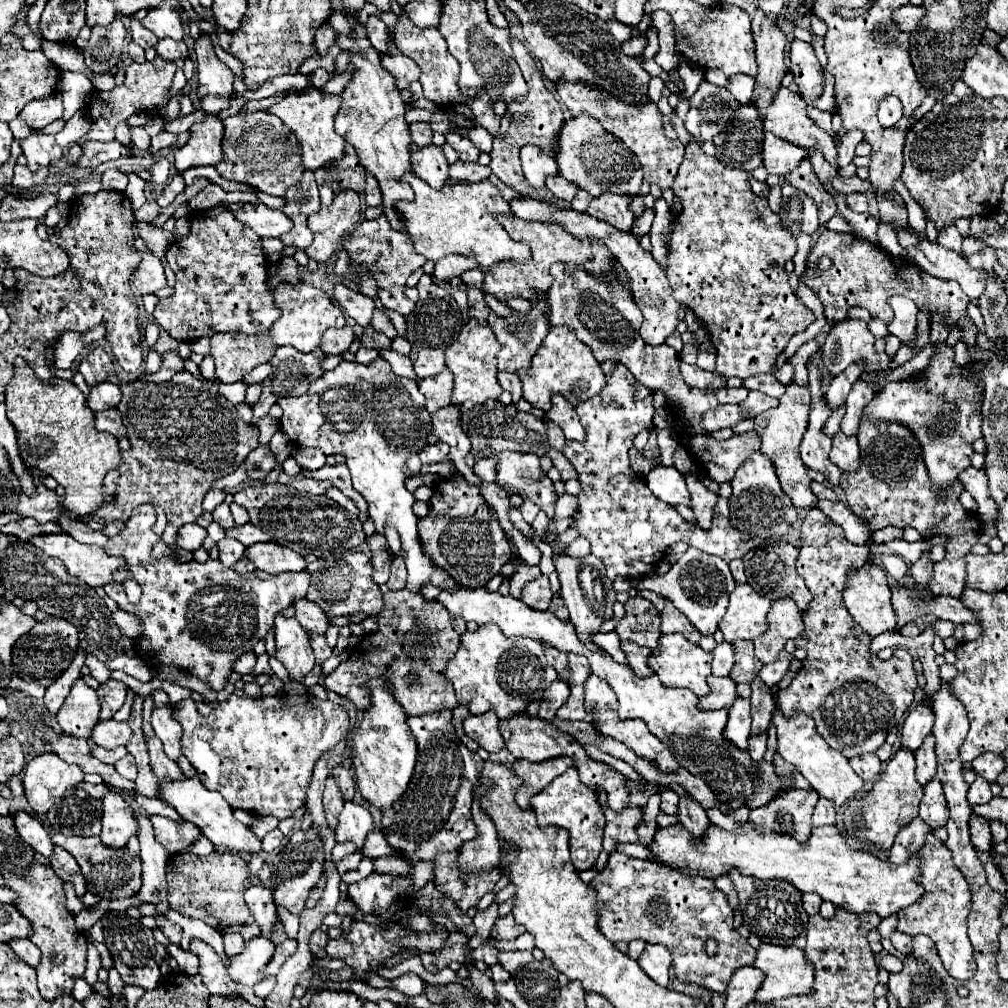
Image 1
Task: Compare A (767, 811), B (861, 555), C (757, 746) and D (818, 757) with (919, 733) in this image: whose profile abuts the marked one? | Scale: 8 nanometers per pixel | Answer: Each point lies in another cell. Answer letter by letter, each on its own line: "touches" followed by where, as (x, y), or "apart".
A: apart
B: touches (905, 715)
C: apart
D: apart

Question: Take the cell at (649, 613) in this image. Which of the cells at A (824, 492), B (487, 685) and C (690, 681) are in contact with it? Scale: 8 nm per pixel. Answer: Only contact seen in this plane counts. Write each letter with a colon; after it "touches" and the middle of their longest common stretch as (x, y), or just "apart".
A: apart
B: apart
C: touches (657, 642)

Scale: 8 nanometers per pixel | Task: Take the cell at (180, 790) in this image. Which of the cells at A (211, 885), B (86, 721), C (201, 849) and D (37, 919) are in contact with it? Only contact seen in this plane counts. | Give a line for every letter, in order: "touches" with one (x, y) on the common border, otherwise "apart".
A: touches (230, 851)
B: apart
C: touches (210, 841)
D: apart

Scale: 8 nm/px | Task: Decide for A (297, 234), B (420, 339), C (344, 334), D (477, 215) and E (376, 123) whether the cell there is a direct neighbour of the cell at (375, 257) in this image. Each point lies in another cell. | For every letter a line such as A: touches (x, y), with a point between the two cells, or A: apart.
A: apart
B: touches (413, 312)
C: apart
D: touches (413, 246)
E: touches (390, 222)

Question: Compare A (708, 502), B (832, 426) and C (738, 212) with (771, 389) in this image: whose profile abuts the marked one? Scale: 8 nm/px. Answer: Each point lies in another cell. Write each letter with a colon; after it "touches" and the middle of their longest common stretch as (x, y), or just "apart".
A: apart
B: apart
C: touches (757, 374)

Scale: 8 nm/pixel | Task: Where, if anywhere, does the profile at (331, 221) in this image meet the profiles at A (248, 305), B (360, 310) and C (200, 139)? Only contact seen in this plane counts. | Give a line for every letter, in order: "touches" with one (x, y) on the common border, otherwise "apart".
A: apart
B: apart
C: apart

